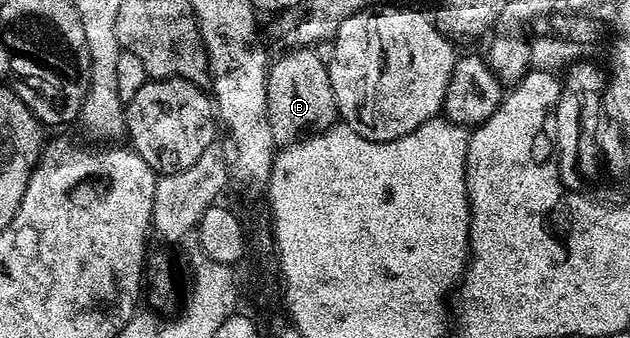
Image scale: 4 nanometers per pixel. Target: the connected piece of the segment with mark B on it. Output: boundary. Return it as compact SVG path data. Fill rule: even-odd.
M292 48L284 53L288 54L282 55L277 62L275 59L268 68L268 119L273 143L280 148L290 146L294 142L303 142L313 134L331 130L338 122L328 68L322 64L322 60L318 60L315 49Z

